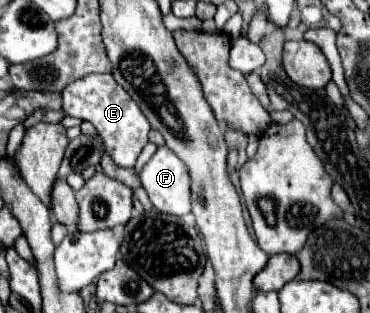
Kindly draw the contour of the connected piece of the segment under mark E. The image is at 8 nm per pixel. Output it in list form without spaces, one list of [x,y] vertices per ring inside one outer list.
[[[94,73],[70,83],[62,91],[62,109],[70,117],[90,121],[98,135],[104,139],[108,155],[120,167],[134,167],[140,151],[148,143],[148,133],[152,129],[148,119],[142,115],[140,107],[136,107],[136,101],[112,79],[112,75]]]

